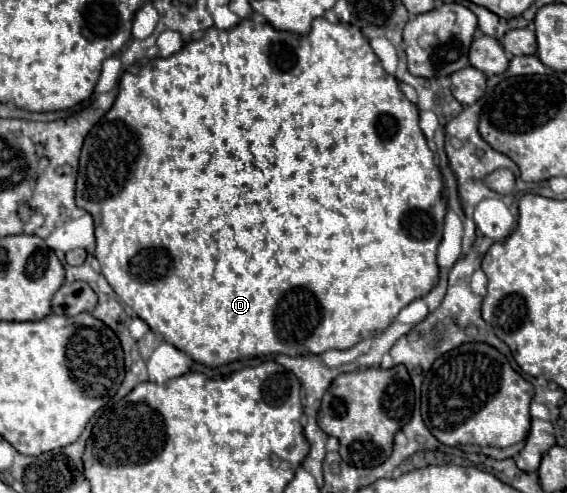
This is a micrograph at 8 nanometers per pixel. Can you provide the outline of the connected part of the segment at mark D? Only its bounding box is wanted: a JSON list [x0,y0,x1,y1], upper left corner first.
[76,18,446,368]

